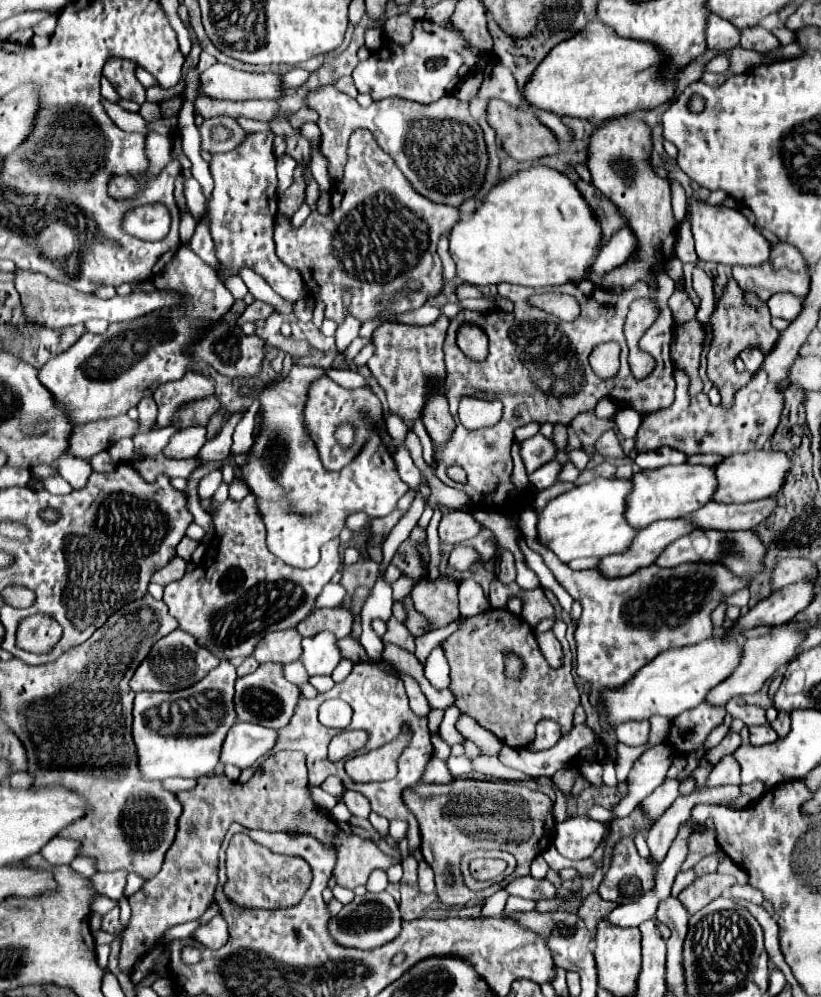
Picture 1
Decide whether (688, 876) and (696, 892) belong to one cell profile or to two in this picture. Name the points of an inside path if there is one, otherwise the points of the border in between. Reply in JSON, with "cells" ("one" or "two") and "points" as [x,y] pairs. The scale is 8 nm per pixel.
{"cells":"two","points":[[678,898],[679,893],[681,893],[683,889],[686,889],[689,885],[691,885],[691,883],[693,883],[693,881],[696,878]]}

